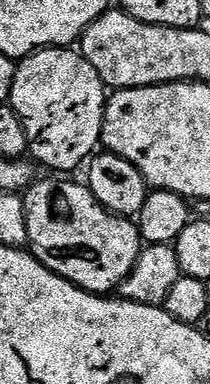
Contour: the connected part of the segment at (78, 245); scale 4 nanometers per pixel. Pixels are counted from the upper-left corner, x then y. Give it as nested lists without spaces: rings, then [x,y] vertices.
[[[49,177],[53,179],[45,179],[34,182],[32,186],[24,192],[23,198],[25,200],[25,220],[27,221],[27,237],[29,238],[27,247],[28,250],[40,259],[41,264],[47,269],[51,269],[59,277],[63,277],[67,281],[71,281],[76,287],[83,288],[84,291],[90,291],[92,295],[99,295],[102,297],[108,296],[110,293],[116,292],[120,288],[121,283],[127,277],[127,273],[131,273],[131,269],[135,269],[135,261],[139,261],[141,256],[141,249],[143,246],[143,240],[141,237],[141,228],[132,218],[124,215],[115,215],[112,211],[109,211],[95,196],[92,191],[84,182],[81,183],[68,183],[68,178],[65,177]]]

